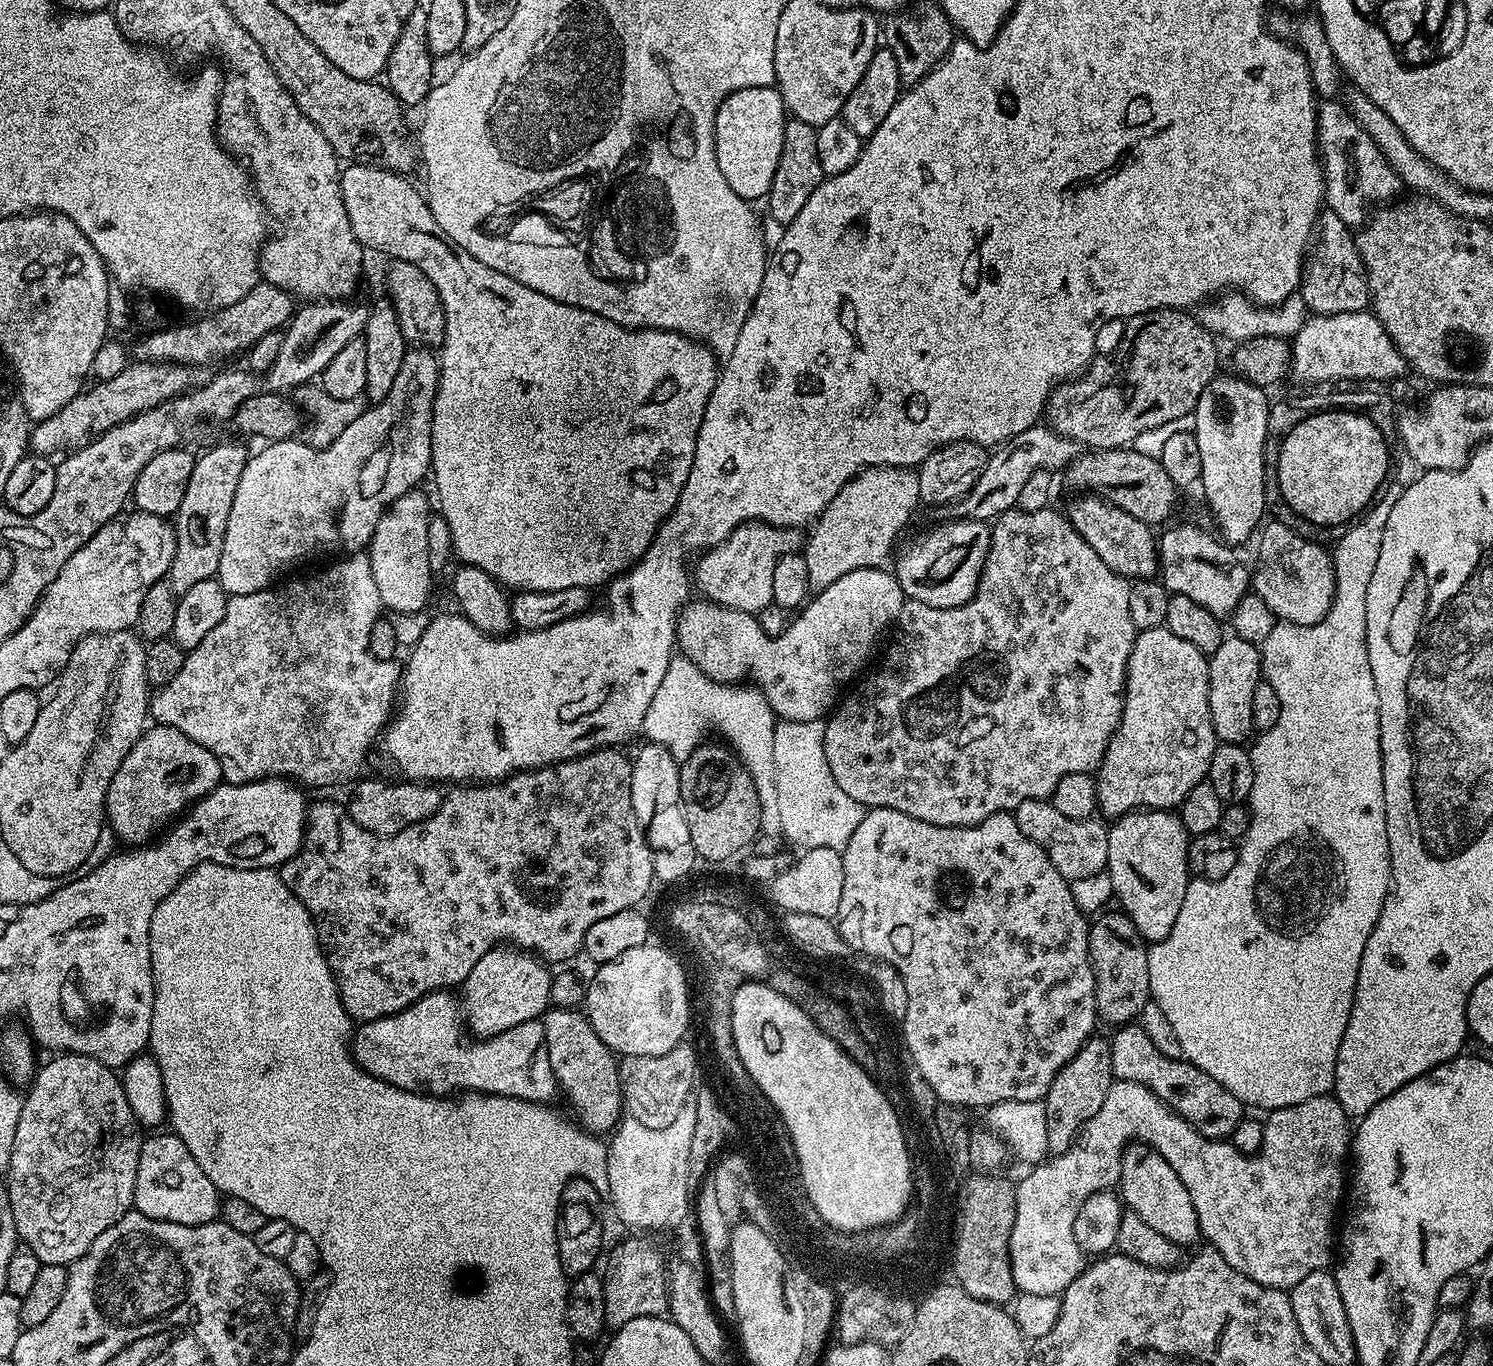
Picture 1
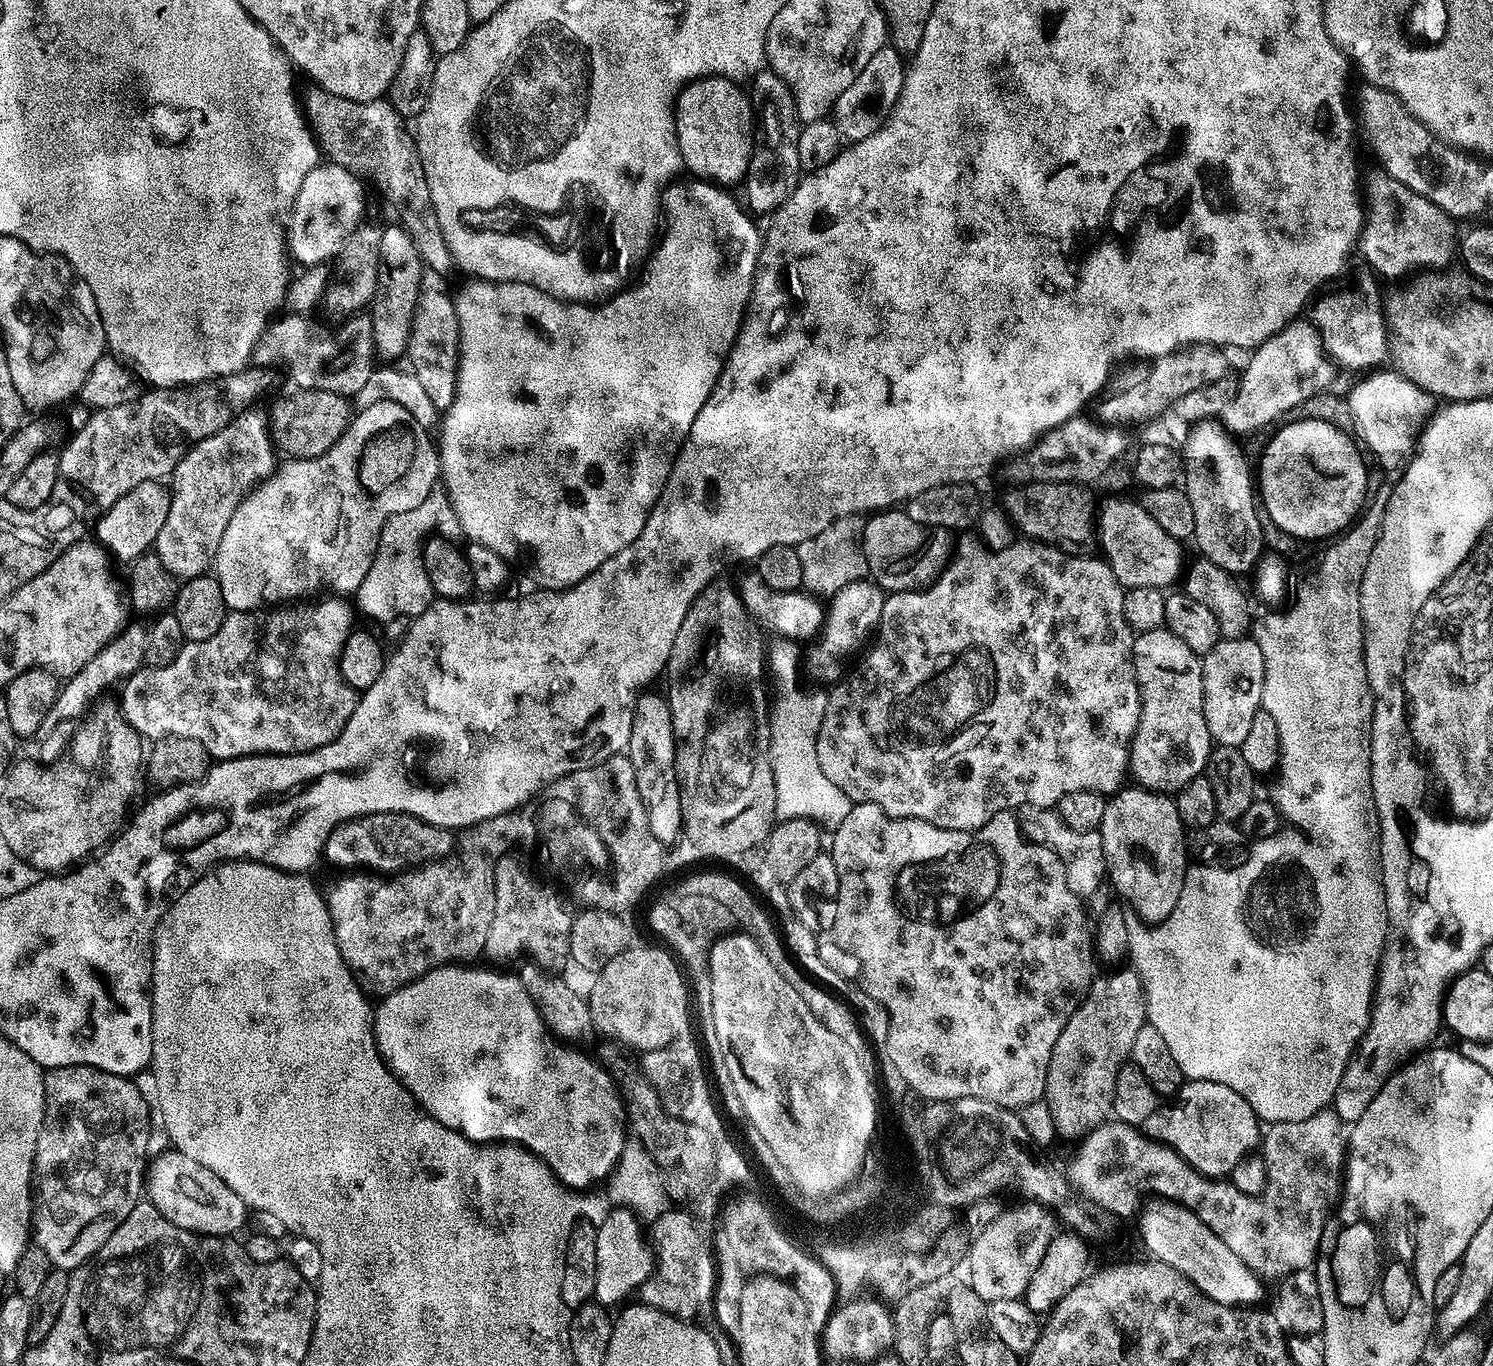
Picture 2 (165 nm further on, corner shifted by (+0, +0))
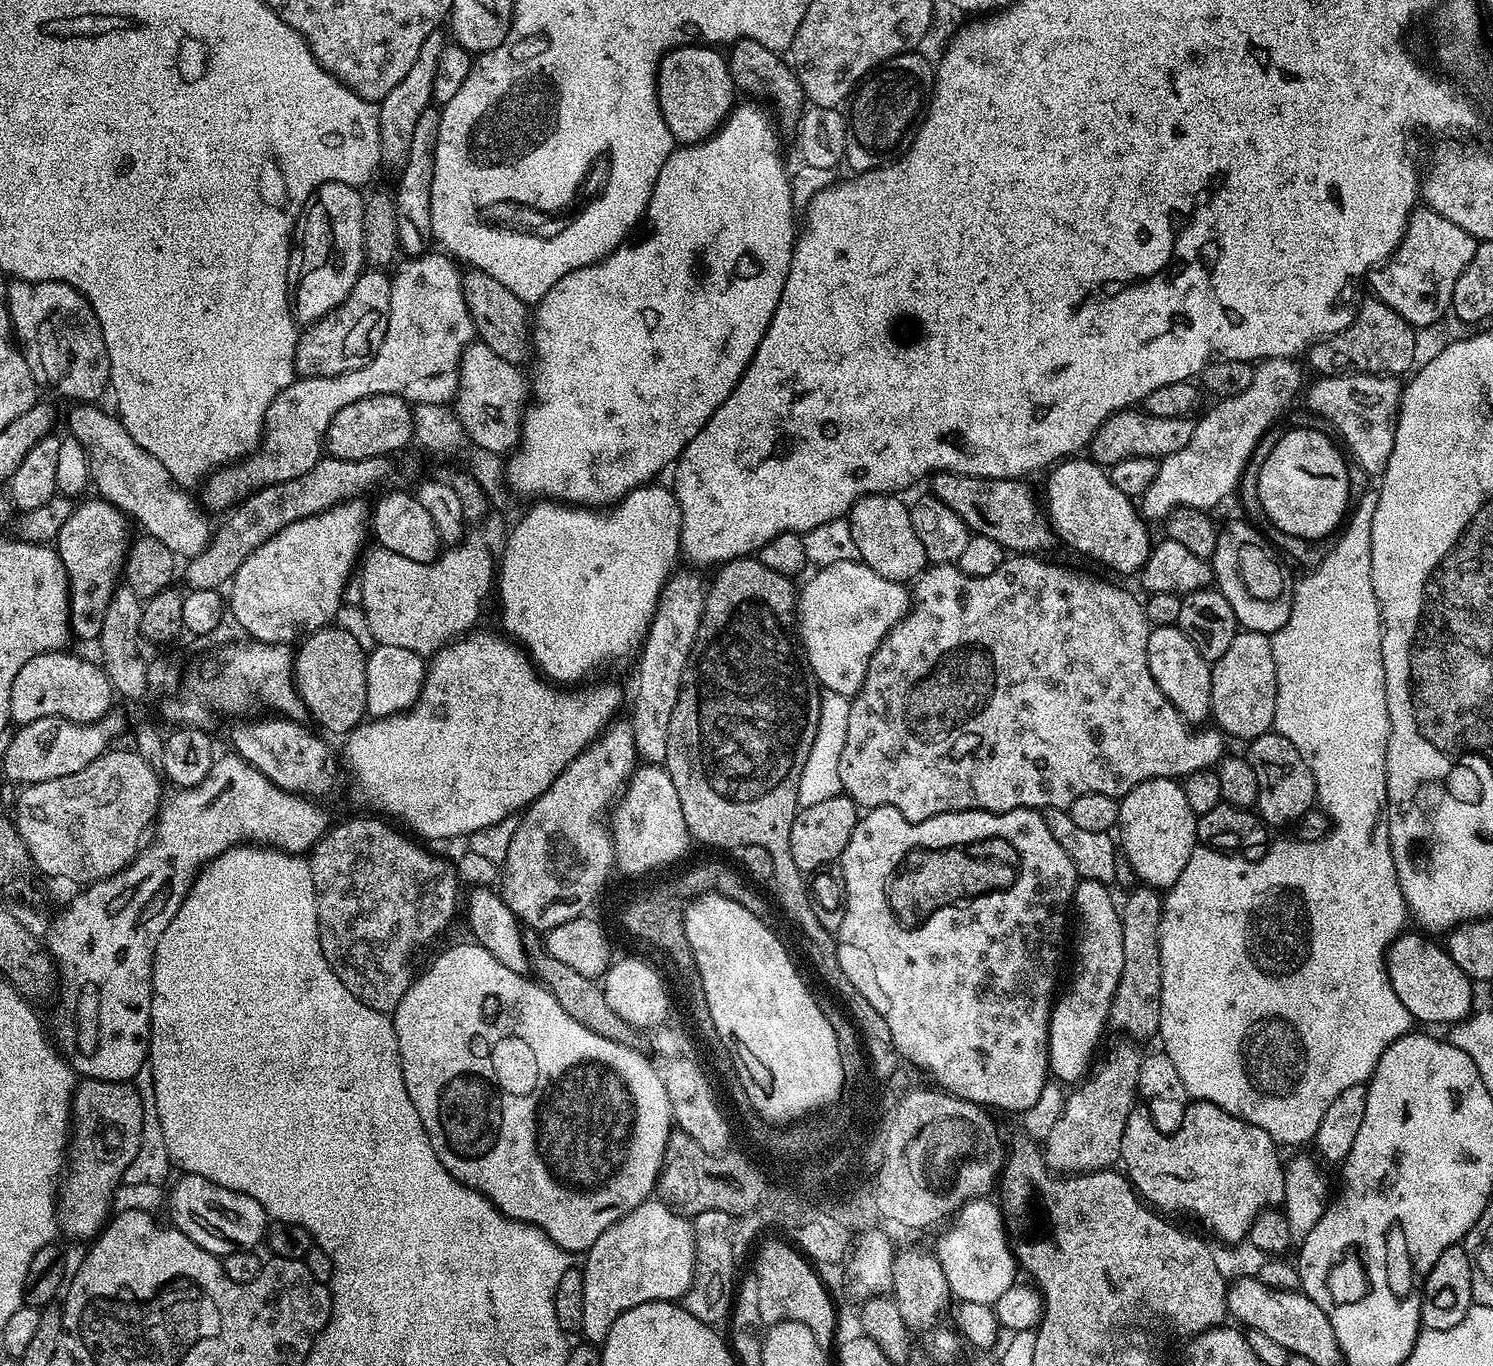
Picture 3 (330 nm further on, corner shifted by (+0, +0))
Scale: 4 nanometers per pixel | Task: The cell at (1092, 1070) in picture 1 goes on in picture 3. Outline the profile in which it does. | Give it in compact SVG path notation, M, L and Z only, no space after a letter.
M1136 886L1127 893L1128 901L1120 908L1120 925L1124 931L1122 938L1122 974L1118 978L1118 986L1114 990L1112 1005L1108 1011L1111 1027L1116 1027L1120 1034L1137 1041L1152 1036L1161 1031L1162 1017L1160 1014L1160 914L1162 911L1162 896L1155 888Z

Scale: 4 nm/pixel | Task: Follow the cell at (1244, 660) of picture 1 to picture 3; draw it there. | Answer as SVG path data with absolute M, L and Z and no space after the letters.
M1237 631L1234 642L1211 665L1212 670L1212 711L1211 719L1215 727L1225 737L1237 736L1243 742L1257 740L1262 734L1273 731L1276 722L1276 667L1274 666L1274 650L1271 635L1262 632Z

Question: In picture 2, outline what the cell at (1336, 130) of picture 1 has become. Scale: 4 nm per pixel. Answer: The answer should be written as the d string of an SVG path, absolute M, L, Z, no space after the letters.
M1380 174L1380 177L1372 184L1372 194L1367 197L1366 219L1364 229L1360 231L1360 243L1358 252L1364 255L1363 263L1376 273L1377 277L1385 281L1396 280L1399 276L1408 276L1411 272L1416 272L1419 268L1436 268L1432 270L1444 270L1451 262L1452 256L1458 252L1458 231L1453 217L1445 214L1430 198L1402 186L1394 178L1386 174Z

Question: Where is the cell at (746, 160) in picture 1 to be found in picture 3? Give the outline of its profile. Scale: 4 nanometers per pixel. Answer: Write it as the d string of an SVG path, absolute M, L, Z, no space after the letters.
M681 44L680 47L669 50L665 56L660 59L660 65L656 67L656 97L660 103L660 109L662 110L662 118L666 122L666 126L670 126L670 134L677 145L683 146L685 144L698 144L702 140L707 140L715 136L716 131L722 127L724 121L728 119L734 105L737 103L738 97L736 97L736 95L738 95L738 89L736 84L733 82L732 75L728 69L728 61L725 53L717 50L715 47L705 46L702 44Z

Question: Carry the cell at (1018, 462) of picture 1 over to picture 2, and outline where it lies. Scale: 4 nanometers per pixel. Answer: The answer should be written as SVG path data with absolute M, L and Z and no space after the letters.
M1088 414L1071 416L1062 426L1058 426L1046 433L1027 451L1027 454L1023 457L1025 460L1020 464L1020 472L1025 476L1023 479L1028 482L1045 480L1055 484L1088 486L1091 480L1096 480L1099 476L1106 475L1123 458L1124 451L1128 448L1128 436L1123 431L1125 429L1117 426L1115 423L1101 422L1096 418L1091 420Z

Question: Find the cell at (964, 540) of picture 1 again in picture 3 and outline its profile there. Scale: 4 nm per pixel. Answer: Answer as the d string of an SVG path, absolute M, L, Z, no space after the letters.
M882 492L873 496L862 496L859 502L852 506L846 519L862 563L887 580L912 582L925 571L928 559L926 550L922 550L918 534L914 534L909 505L904 505L900 499L899 495Z

